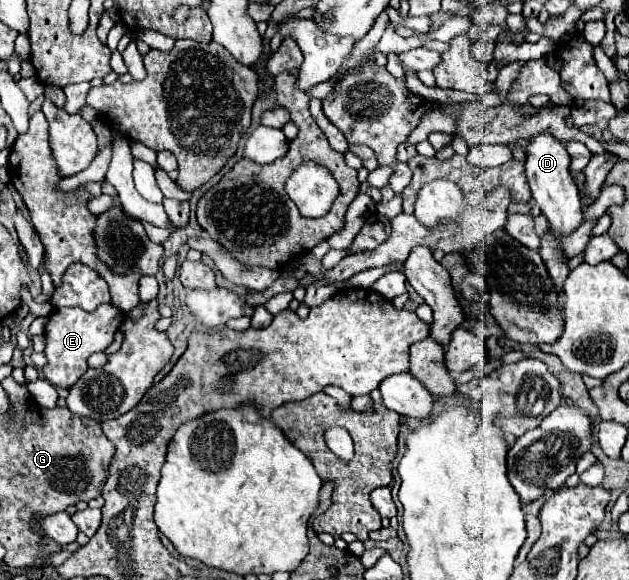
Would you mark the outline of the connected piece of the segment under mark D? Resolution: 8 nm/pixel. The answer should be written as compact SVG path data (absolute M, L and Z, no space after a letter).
M540 132L528 140L524 170L532 198L540 206L542 214L548 218L552 230L562 232L562 236L568 236L572 230L576 230L582 224L582 202L578 196L578 186L568 166L570 166L570 156L566 152L566 146L550 132Z

